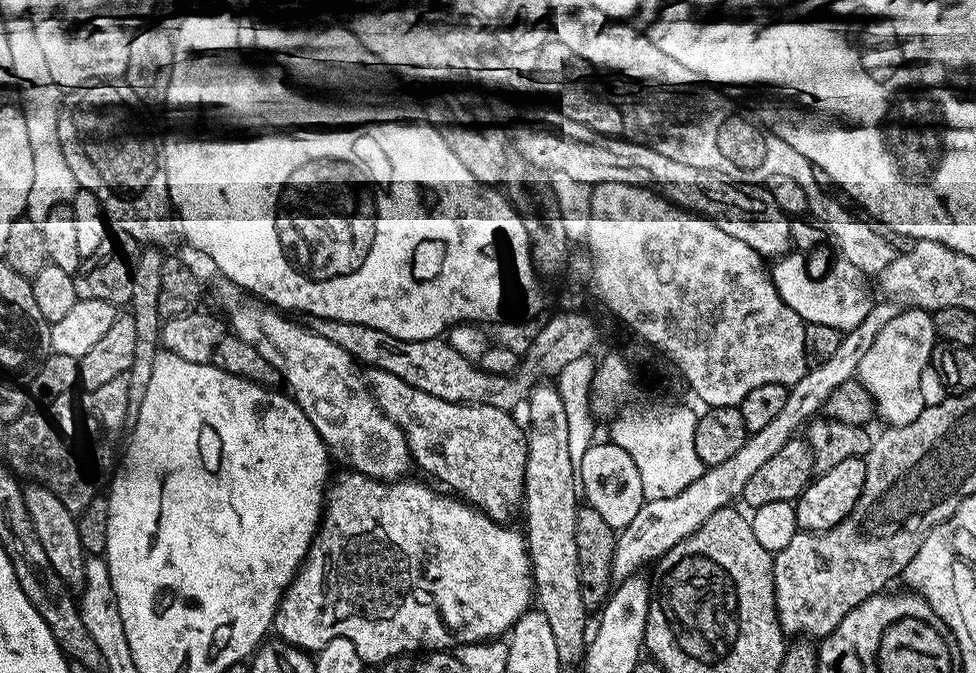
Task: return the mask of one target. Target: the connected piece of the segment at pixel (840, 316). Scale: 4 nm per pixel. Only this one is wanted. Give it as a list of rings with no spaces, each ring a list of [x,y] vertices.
[[[799,250],[789,251],[788,255],[779,257],[776,265],[771,265],[770,275],[778,294],[787,302],[806,324],[834,326],[834,330],[845,334],[861,325],[874,303],[869,277],[858,266],[836,258],[832,269],[825,276],[811,276],[804,265],[805,253]]]

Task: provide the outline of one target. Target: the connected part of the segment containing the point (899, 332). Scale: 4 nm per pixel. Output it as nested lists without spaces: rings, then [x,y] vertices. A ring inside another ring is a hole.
[[[913,306],[905,307],[903,312],[891,319],[882,330],[878,331],[878,336],[871,343],[870,350],[863,355],[858,379],[862,386],[866,386],[866,390],[872,396],[872,401],[876,403],[879,419],[884,419],[885,425],[893,428],[906,426],[906,422],[914,422],[914,418],[918,418],[918,414],[922,414],[925,407],[921,393],[922,370],[925,370],[930,364],[932,348],[937,342],[938,337],[934,330],[932,312]]]

